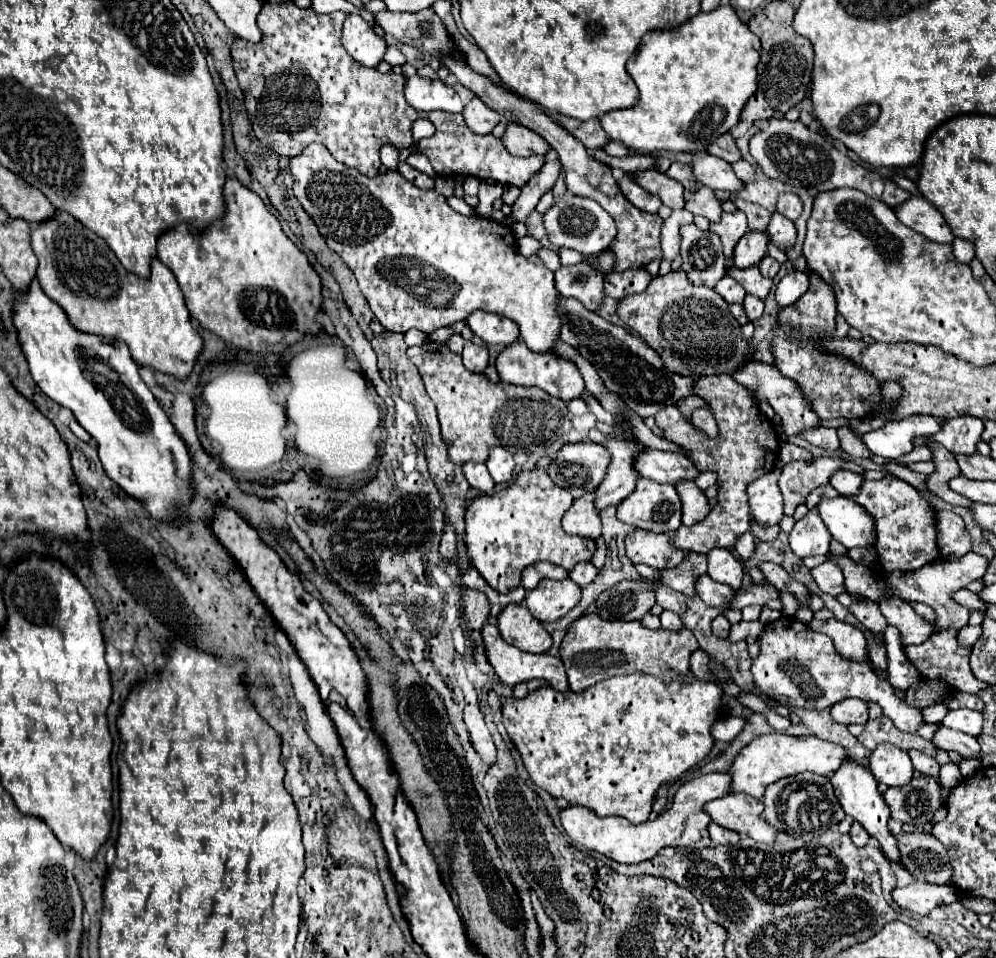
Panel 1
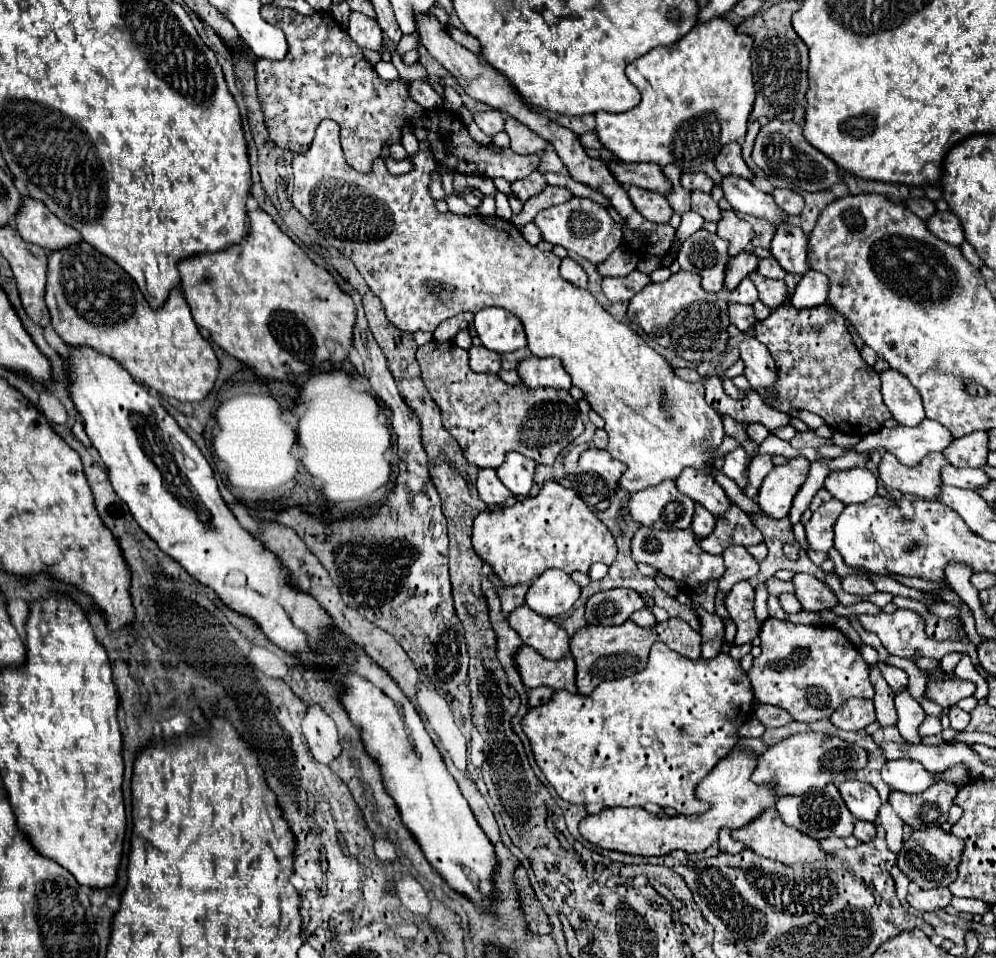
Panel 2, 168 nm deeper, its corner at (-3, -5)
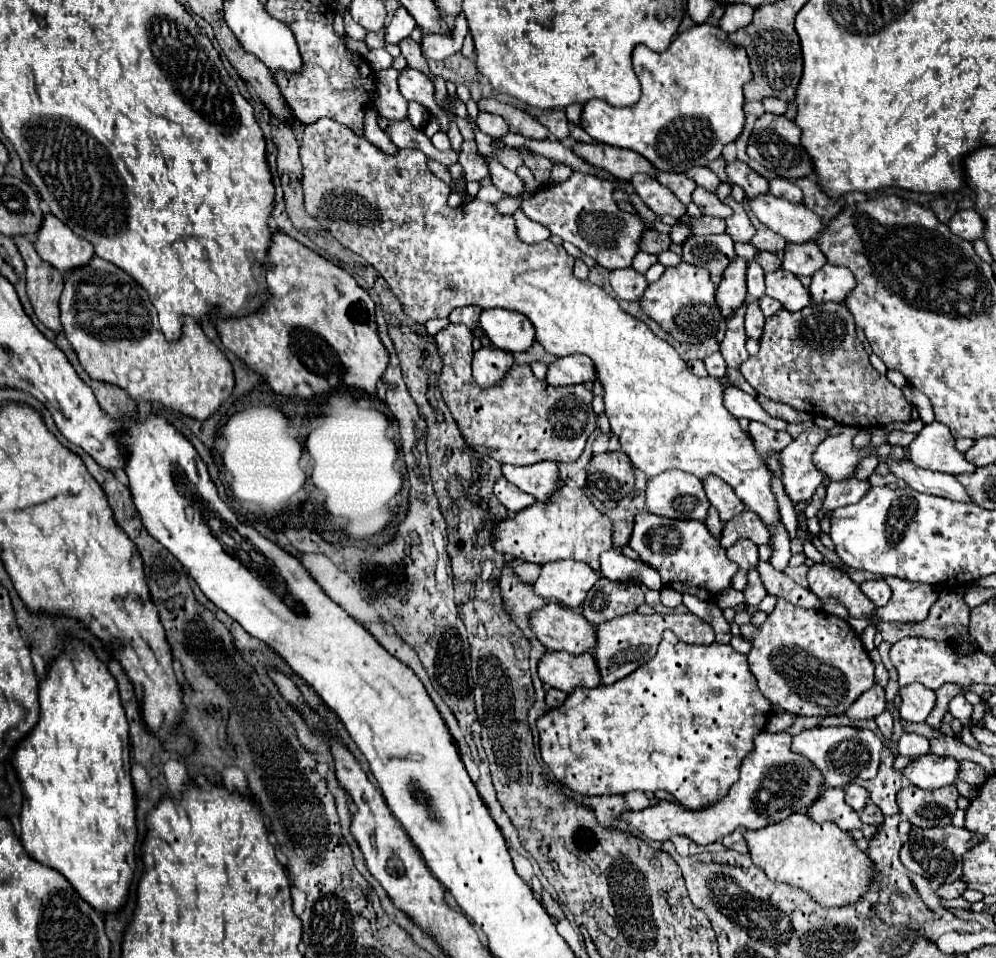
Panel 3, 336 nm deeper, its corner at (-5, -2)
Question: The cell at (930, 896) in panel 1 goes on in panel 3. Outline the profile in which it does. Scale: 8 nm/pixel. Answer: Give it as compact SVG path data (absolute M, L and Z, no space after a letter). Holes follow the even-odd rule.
M959 879L959 881L953 881L953 883L949 883L949 885L941 885L937 893L939 893L941 899L955 899L955 897L961 897L965 889L967 889L965 881Z

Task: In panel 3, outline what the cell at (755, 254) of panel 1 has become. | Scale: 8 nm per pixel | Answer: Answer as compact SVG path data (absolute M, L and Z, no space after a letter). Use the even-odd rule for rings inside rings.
M737 257L735 261L731 261L731 265L723 273L723 279L715 293L723 319L729 319L729 315L733 315L747 299L745 271L747 271L747 261Z

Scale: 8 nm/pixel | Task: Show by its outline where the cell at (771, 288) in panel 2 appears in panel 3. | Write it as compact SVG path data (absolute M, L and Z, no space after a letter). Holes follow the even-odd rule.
M783 269L767 273L765 285L767 295L777 299L787 311L801 311L811 303L809 291L801 285L801 281L793 273L785 273Z

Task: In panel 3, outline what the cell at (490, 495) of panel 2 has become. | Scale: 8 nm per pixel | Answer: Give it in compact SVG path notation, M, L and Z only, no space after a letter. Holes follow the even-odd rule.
M501 477L497 483L495 483L495 495L497 499L511 511L511 513L519 513L521 509L529 507L535 503L535 497L517 489L513 483L505 481L505 477Z

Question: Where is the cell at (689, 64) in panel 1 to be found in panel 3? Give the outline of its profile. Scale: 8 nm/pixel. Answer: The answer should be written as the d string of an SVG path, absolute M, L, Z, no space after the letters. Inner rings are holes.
M701 23L701 25L693 25L689 27L687 31L679 33L671 45L663 51L663 53L655 53L651 51L647 45L637 45L633 49L633 67L635 67L635 73L637 77L641 79L641 99L637 101L637 105L631 105L631 107L621 107L619 111L615 111L613 105L605 105L605 101L587 101L583 105L583 111L581 111L581 127L599 143L607 143L607 145L613 145L613 147L625 147L625 149L633 149L635 153L643 155L647 161L651 161L651 165L657 169L657 171L669 171L669 173L685 173L689 169L693 169L695 165L707 165L709 161L717 159L721 155L721 149L723 145L735 141L741 131L743 131L743 125L745 125L745 113L743 113L743 85L753 79L753 73L751 73L751 67L749 67L749 57L745 53L743 47L735 47L729 43L727 39L727 33L721 31L719 27L711 25L711 23Z

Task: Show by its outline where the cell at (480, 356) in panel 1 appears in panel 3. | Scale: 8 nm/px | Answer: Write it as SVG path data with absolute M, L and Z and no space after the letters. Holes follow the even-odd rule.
M479 349L473 357L473 377L481 387L499 383L513 365L513 355L501 349Z

